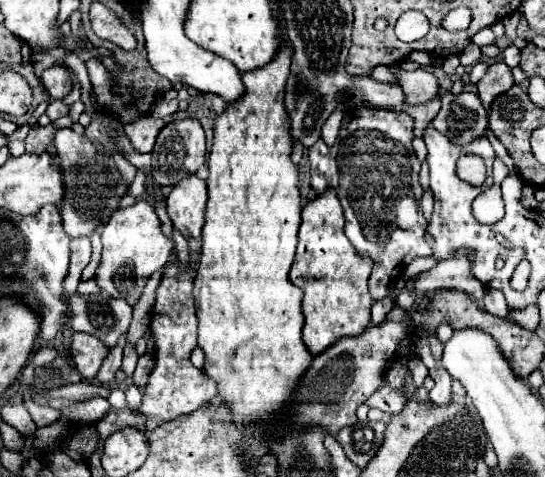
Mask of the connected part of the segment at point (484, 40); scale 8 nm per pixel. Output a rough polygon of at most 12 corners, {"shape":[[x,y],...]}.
{"shape":[[490,27],[478,31],[472,37],[472,43],[478,47],[494,45],[494,37]]}

